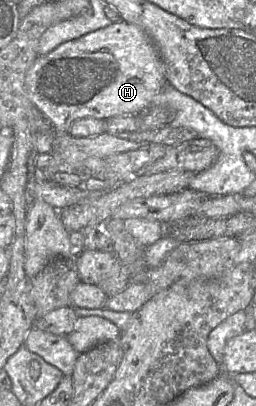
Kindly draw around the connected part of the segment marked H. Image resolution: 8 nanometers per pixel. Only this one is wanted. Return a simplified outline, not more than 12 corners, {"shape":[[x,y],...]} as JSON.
{"shape":[[123,20],[38,56],[28,98],[57,133],[149,108],[167,85]]}

